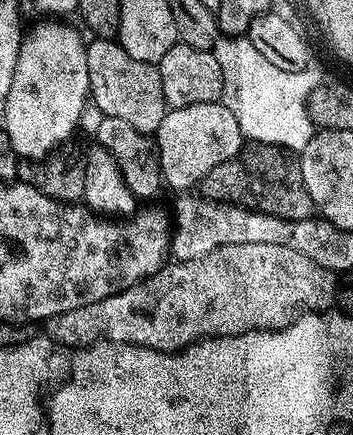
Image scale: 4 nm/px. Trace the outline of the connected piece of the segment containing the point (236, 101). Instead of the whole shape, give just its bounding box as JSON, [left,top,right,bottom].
[211,35,315,154]

